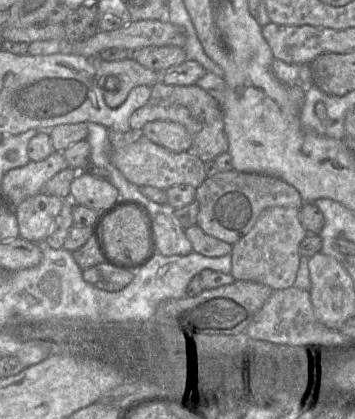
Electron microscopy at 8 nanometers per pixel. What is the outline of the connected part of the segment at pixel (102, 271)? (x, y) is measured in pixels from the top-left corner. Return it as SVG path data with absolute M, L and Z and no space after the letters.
M104 262L82 270L86 282L108 292L123 289L133 280L134 275L135 271L118 269Z

